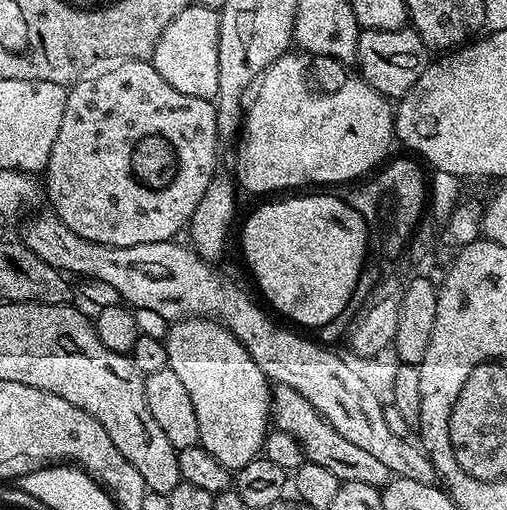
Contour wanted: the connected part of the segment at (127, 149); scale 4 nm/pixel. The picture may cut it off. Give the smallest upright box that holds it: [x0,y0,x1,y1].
[45,60,221,246]

